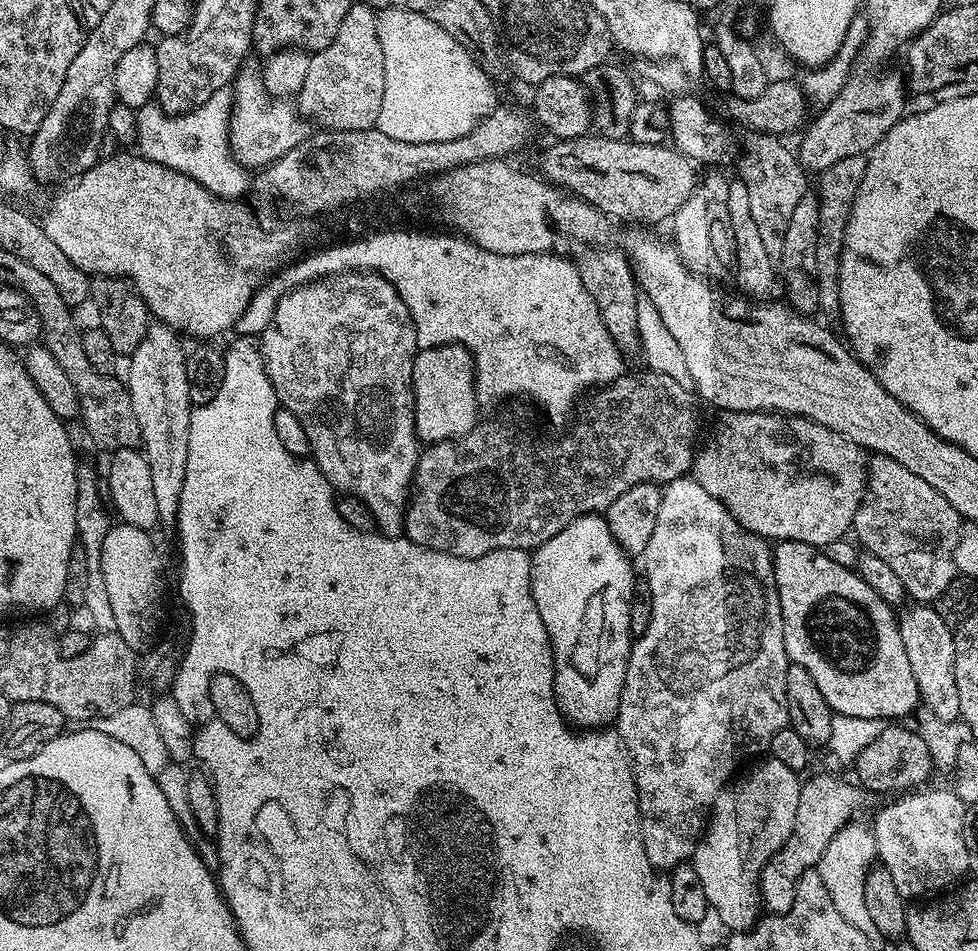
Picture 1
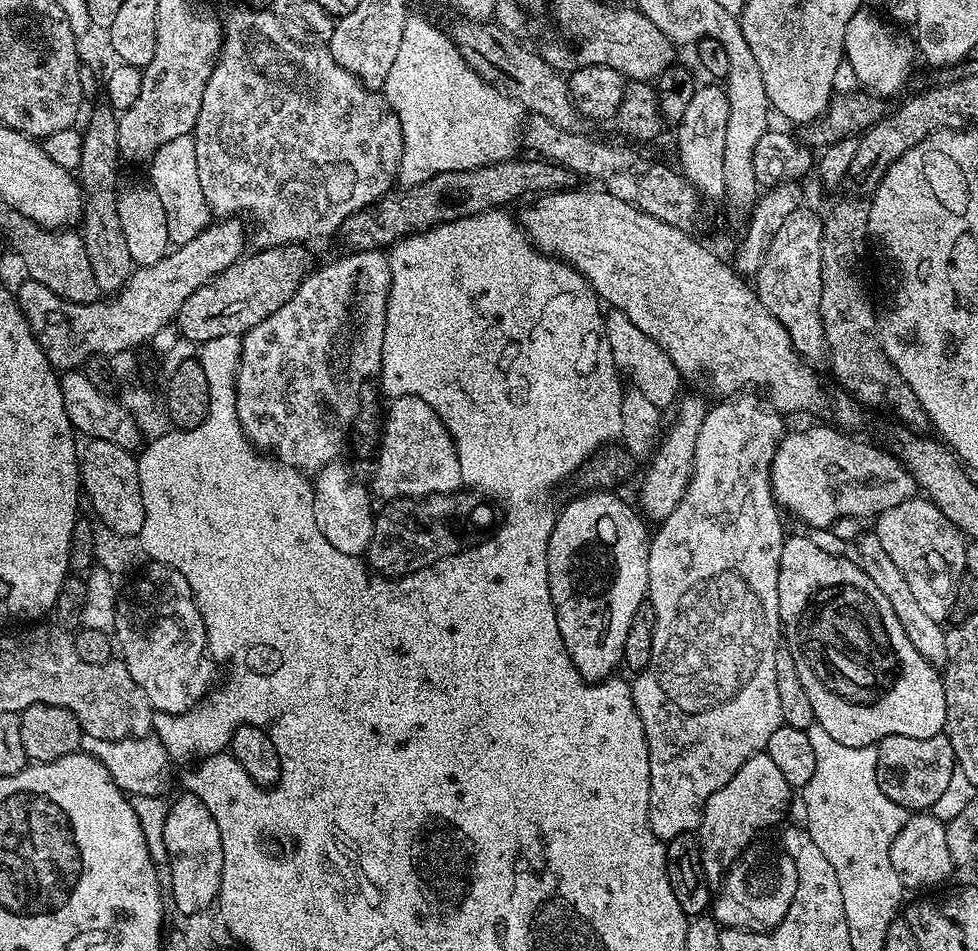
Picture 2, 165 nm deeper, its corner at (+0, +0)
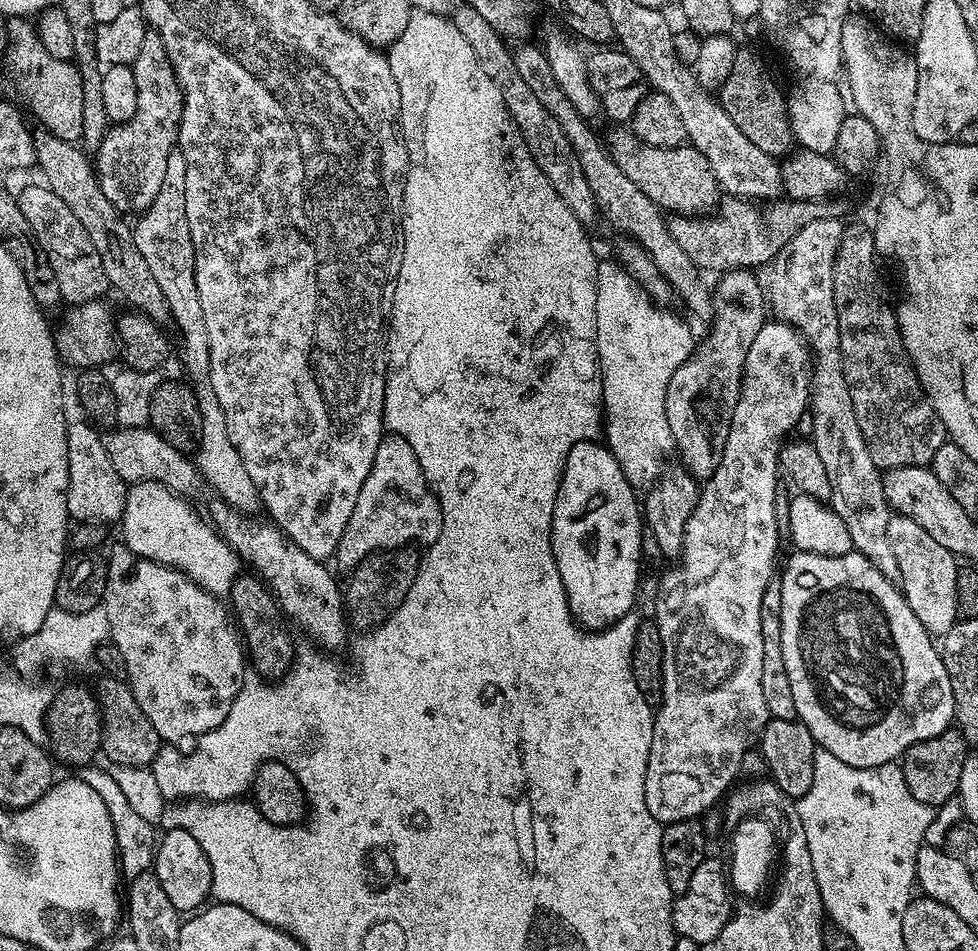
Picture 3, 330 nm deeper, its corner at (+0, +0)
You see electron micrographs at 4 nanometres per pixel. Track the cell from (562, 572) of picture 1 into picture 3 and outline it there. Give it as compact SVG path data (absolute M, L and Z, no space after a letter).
M579 440L570 450L564 470L560 473L560 488L556 491L552 515L552 553L562 578L562 586L566 590L570 614L581 628L608 628L633 611L632 603L640 588L640 547L644 540L646 544L637 489L626 482L622 466L618 466L614 454L607 446L596 440Z

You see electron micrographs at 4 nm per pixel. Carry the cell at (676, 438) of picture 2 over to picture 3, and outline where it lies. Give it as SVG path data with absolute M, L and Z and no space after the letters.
M736 268L719 277L716 286L711 289L713 298L713 320L708 335L693 347L692 357L674 370L674 378L670 378L670 386L666 386L666 422L670 422L670 434L676 443L675 451L680 452L680 460L685 464L686 472L693 480L703 482L709 480L718 470L720 455L728 437L728 423L740 401L740 385L744 376L746 354L750 354L750 346L758 330L766 322L766 288L756 277L755 271L747 268Z

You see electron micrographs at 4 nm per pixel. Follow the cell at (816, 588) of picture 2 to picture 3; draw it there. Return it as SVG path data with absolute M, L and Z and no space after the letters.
M853 551L850 554L842 554L838 558L830 558L822 554L810 554L809 552L796 552L788 560L784 568L784 577L778 580L782 590L782 658L786 661L786 674L790 678L790 690L794 694L794 710L796 719L810 730L817 745L824 748L838 762L846 762L846 766L858 766L859 768L877 768L883 764L899 761L910 746L922 742L926 738L934 738L942 734L948 728L953 727L956 719L956 699L954 690L950 686L950 674L946 674L944 657L941 649L934 645L933 637L914 618L914 610L906 602L904 593L893 581L887 580L871 564L863 554Z

